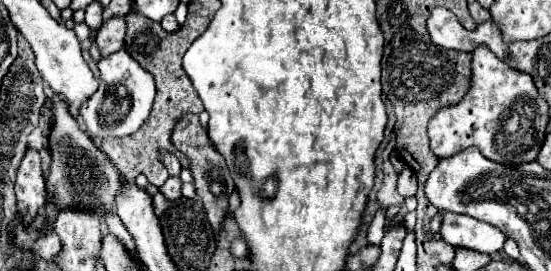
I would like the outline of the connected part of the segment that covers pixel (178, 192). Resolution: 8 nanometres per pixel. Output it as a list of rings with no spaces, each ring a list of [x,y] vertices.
[[[178,176],[174,178],[168,178],[162,186],[160,186],[160,192],[164,192],[164,196],[169,200],[178,200],[182,196],[182,180]]]

